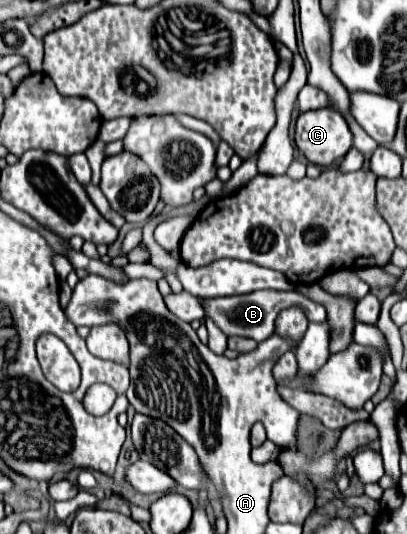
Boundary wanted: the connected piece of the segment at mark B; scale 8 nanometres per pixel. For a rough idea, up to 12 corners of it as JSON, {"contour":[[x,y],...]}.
{"contour":[[258,290],[204,300],[226,336],[264,342],[278,310],[302,308],[310,322],[324,306],[298,290]]}

